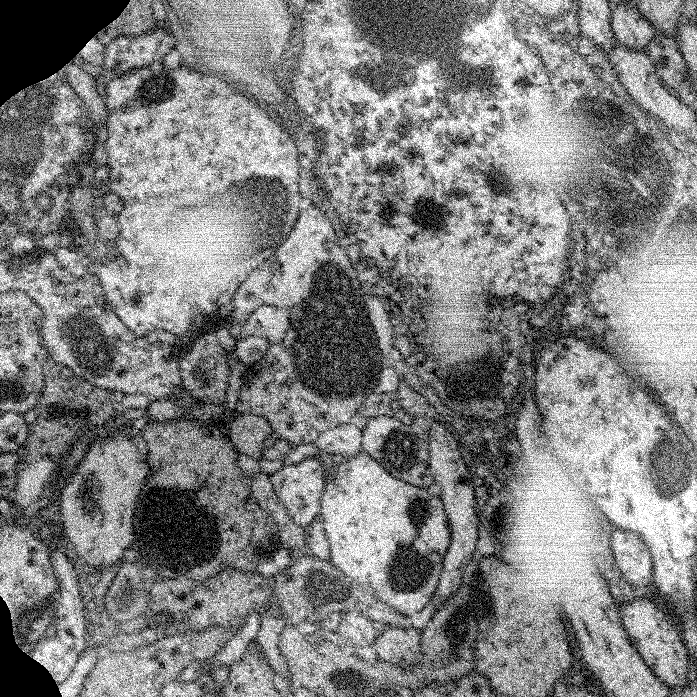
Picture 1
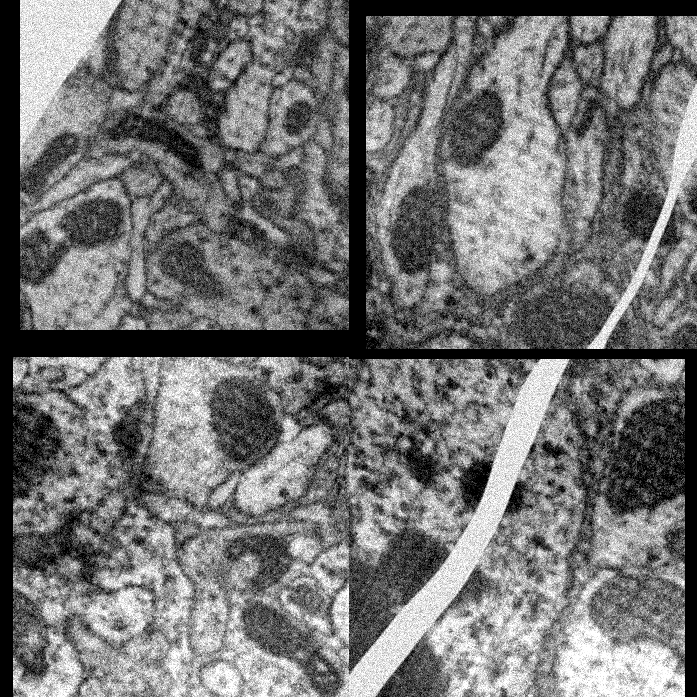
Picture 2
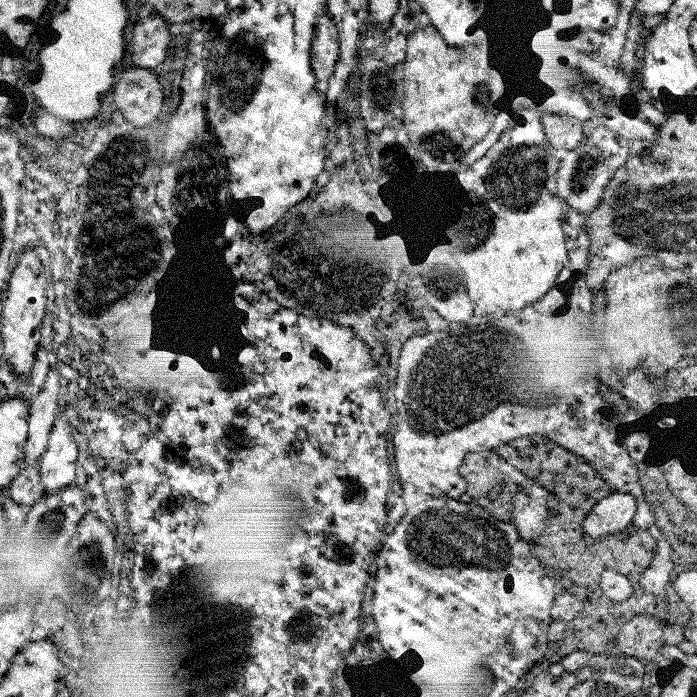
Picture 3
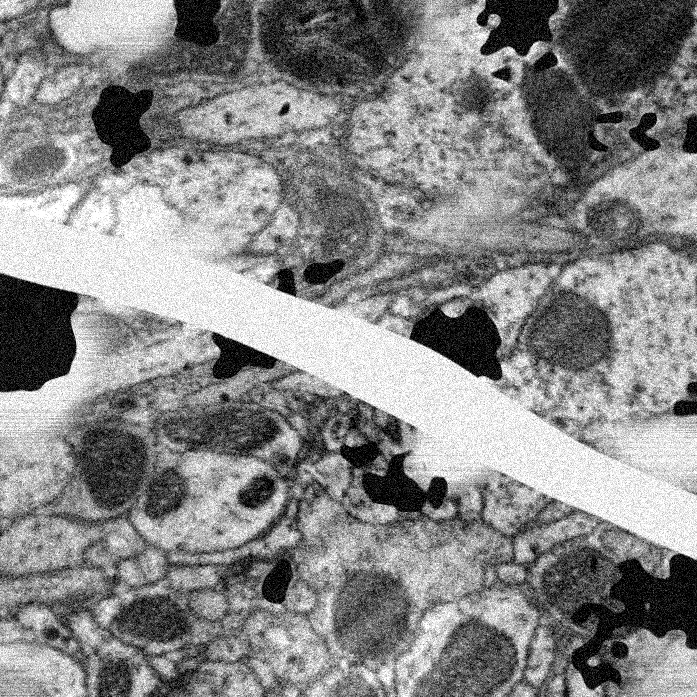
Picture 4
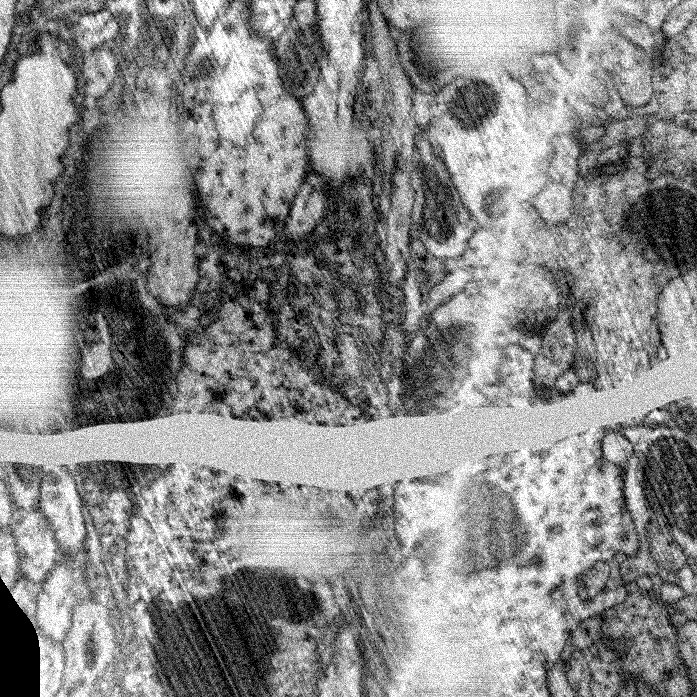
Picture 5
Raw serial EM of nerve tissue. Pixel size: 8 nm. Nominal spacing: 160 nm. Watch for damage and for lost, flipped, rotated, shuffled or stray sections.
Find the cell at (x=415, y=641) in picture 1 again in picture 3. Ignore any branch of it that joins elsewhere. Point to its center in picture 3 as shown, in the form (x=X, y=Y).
(x=563, y=130)

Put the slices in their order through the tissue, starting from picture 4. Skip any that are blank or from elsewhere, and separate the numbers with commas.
4, 5, 1, 2, 3

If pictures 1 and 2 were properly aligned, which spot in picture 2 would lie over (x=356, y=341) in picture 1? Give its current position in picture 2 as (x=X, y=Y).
(x=636, y=450)

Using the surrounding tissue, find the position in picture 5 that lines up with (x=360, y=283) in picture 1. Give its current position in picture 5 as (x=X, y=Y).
(x=393, y=382)

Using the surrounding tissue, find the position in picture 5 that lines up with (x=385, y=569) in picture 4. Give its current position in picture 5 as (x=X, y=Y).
(x=608, y=259)

